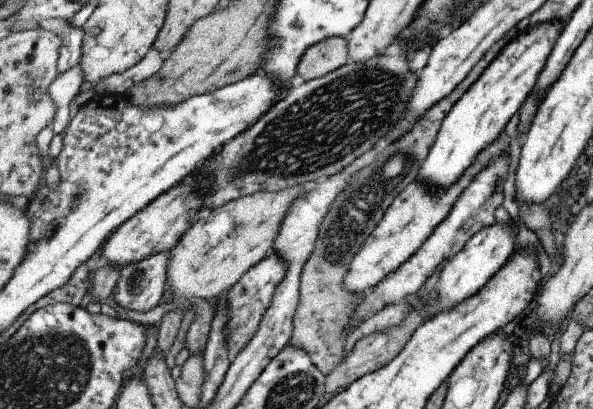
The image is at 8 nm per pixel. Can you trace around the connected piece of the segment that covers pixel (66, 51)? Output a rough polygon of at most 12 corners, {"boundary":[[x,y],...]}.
{"boundary":[[42,19],[39,28],[62,38],[59,71],[81,63],[85,31],[69,21]]}

